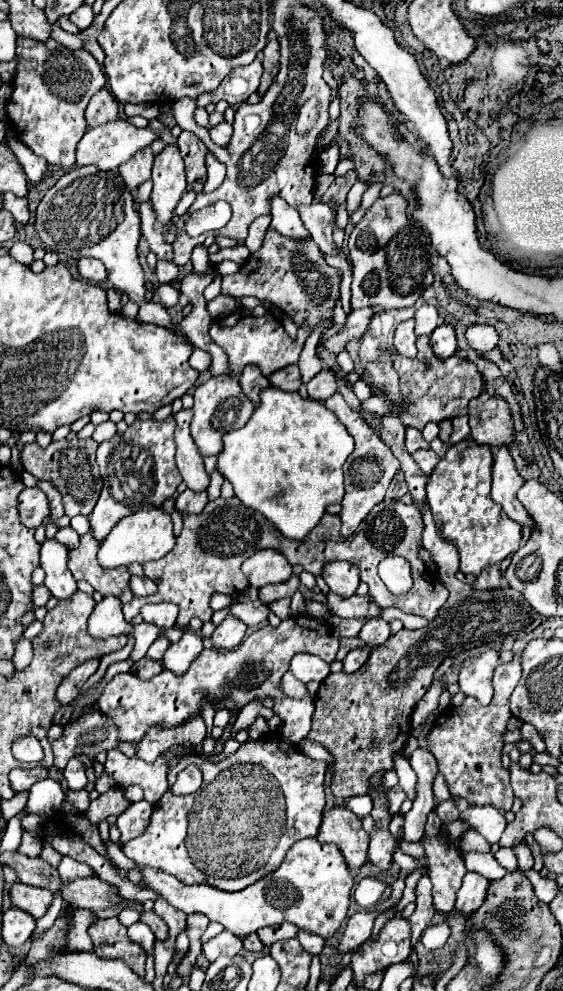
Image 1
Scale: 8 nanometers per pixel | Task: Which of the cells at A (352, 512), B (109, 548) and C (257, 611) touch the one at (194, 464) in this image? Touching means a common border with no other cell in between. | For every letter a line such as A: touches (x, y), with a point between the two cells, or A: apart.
A: apart
B: apart
C: apart

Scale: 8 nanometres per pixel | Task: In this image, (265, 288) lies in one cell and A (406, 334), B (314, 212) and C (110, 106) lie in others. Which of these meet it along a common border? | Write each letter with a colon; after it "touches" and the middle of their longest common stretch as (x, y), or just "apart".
A: apart
B: touches (317, 245)
C: apart

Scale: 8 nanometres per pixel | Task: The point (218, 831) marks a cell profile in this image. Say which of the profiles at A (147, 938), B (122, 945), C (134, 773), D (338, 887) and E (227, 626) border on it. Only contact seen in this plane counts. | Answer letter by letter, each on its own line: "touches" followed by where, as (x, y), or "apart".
A: apart
B: apart
C: touches (161, 797)
D: touches (218, 887)
E: apart

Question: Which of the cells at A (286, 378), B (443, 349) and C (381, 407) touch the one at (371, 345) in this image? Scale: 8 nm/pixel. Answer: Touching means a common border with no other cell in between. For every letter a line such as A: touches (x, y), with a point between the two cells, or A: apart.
A: apart
B: apart
C: touches (390, 401)

